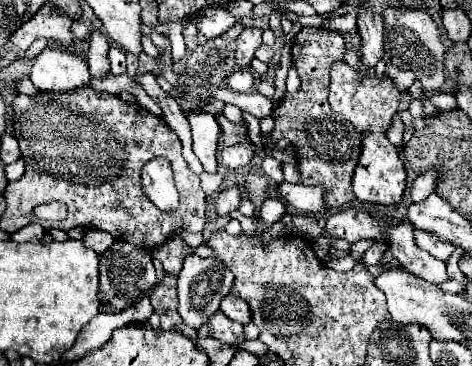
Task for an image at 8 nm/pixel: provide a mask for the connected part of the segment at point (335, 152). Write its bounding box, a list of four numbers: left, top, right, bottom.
[263,28,361,208]

